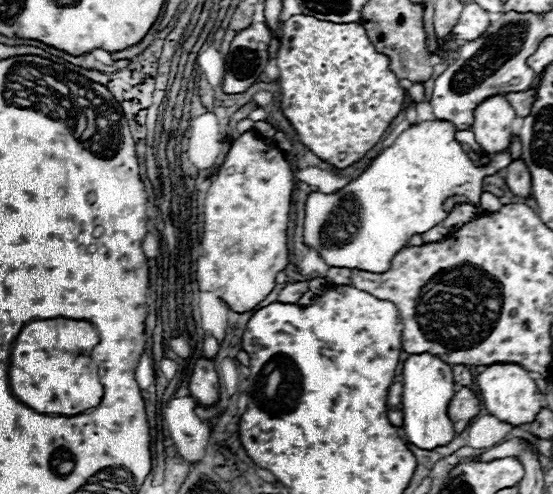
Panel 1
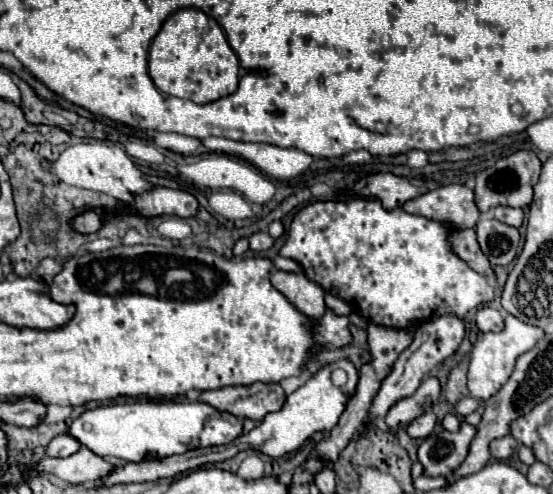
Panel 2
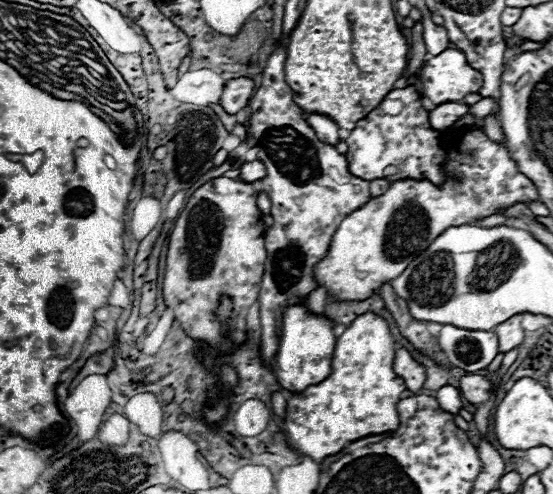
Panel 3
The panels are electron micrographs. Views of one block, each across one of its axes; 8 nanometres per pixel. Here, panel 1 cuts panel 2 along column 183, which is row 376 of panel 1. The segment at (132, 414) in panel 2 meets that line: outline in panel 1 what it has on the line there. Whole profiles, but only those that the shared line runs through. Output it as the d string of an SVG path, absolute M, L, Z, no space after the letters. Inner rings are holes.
M412 354L404 362L402 370L402 414L404 414L404 432L408 442L420 450L434 450L436 446L446 446L454 440L456 432L452 420L448 418L448 406L456 394L456 384L452 376L452 366L442 362L434 354Z

